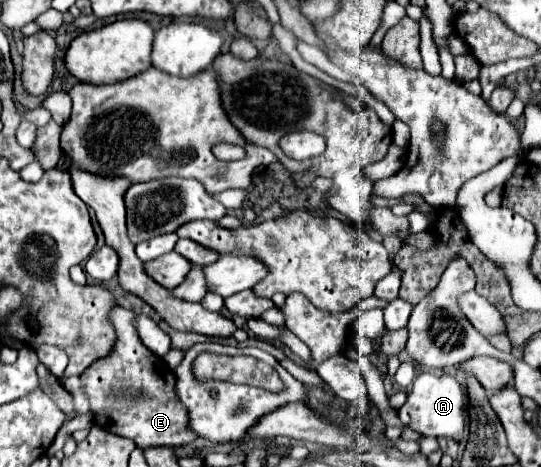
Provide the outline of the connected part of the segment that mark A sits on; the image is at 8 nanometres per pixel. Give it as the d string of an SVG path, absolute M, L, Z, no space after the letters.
M423 370L413 380L413 388L407 396L407 402L399 408L399 416L405 424L409 424L411 430L420 432L422 435L449 437L459 440L465 428L465 390L463 386L449 374L435 376L433 372Z

